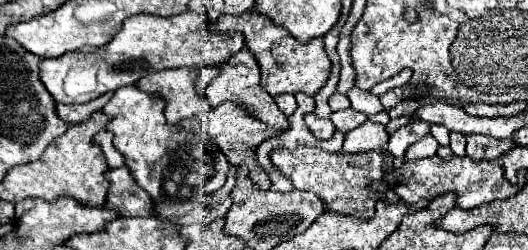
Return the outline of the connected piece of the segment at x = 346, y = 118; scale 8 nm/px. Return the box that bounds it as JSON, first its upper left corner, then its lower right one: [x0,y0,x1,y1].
[330,108,368,134]

